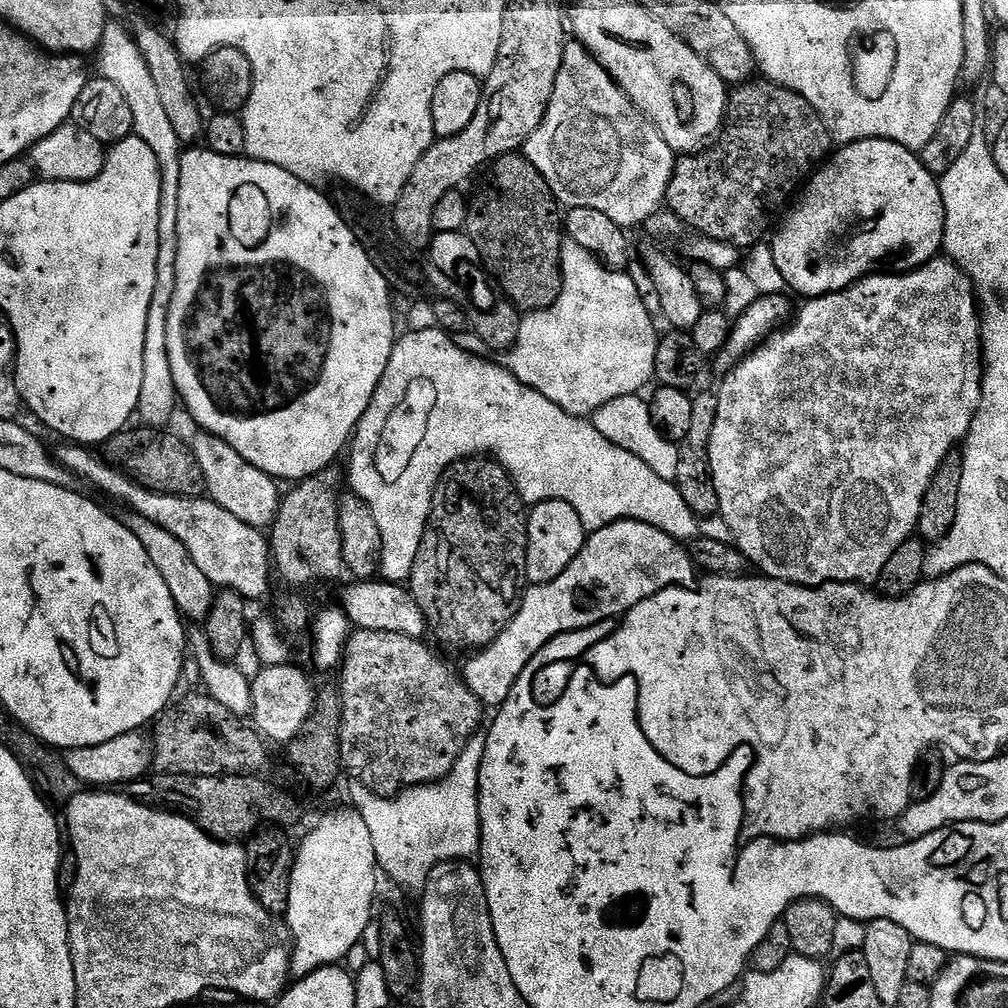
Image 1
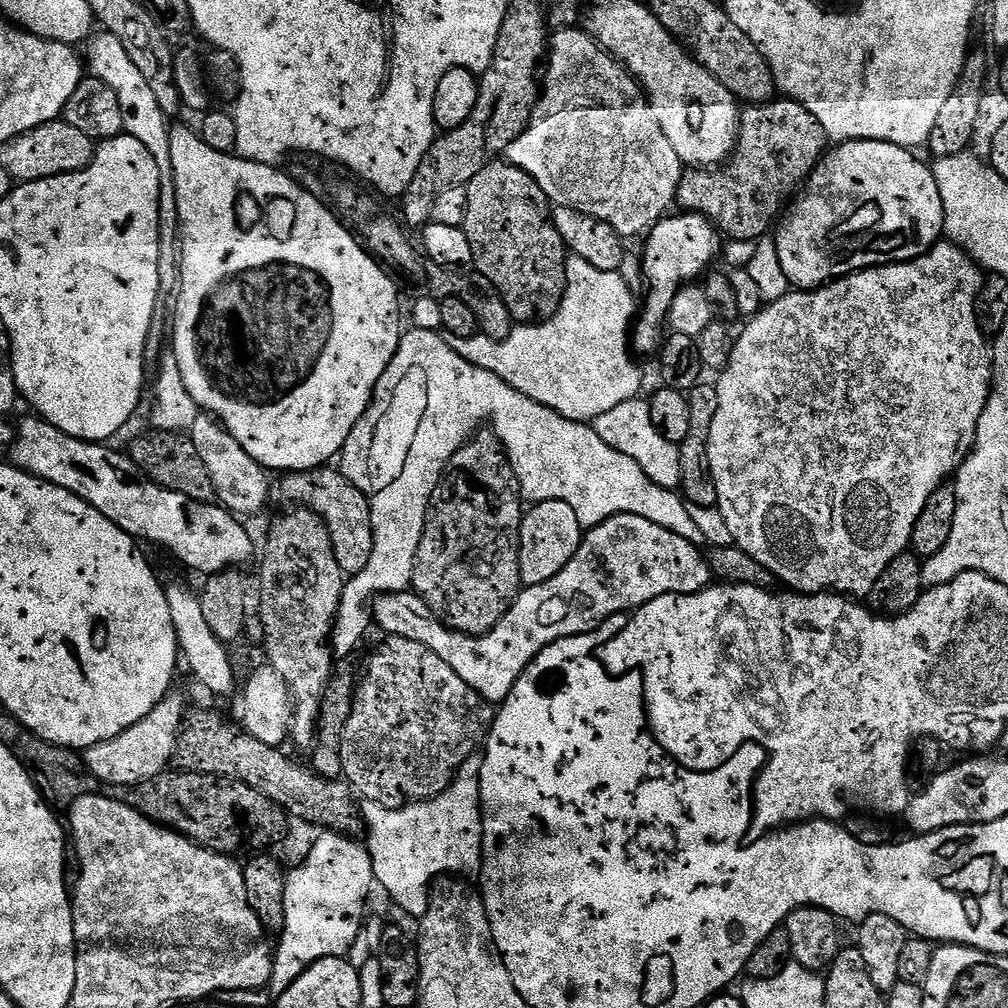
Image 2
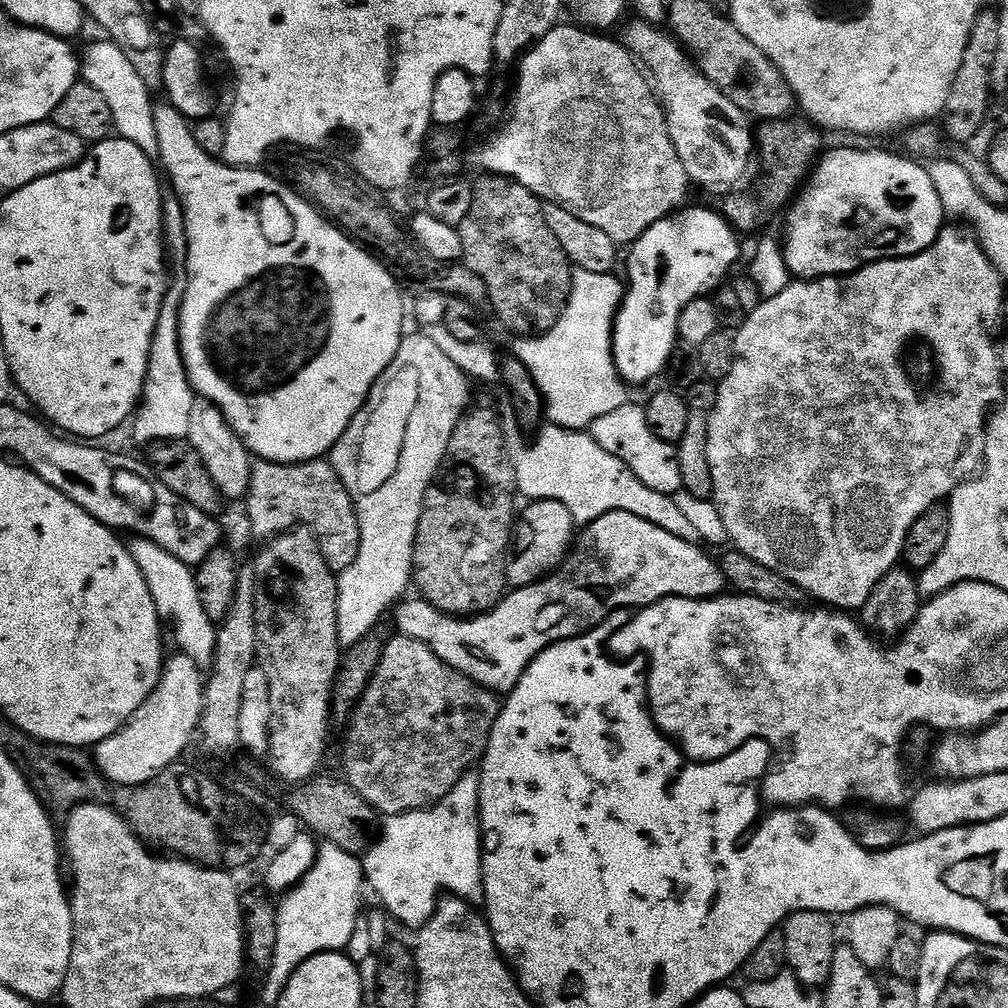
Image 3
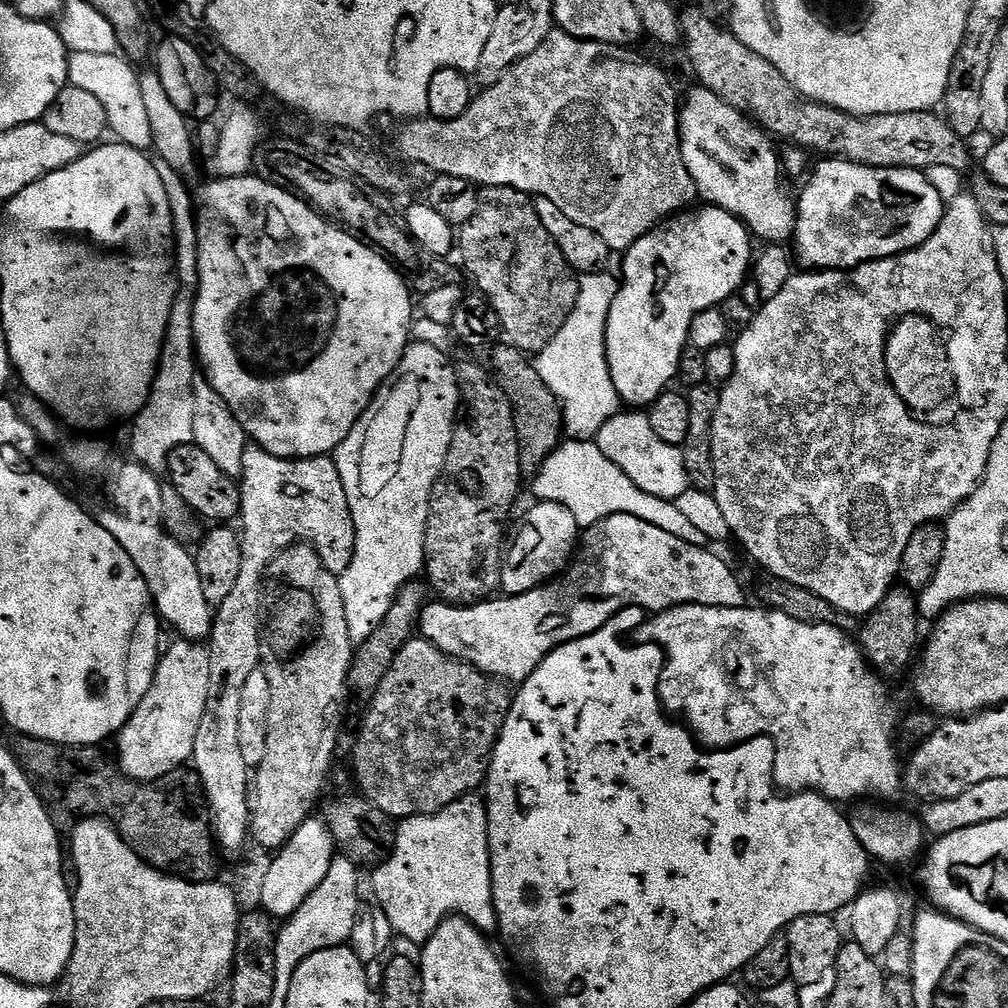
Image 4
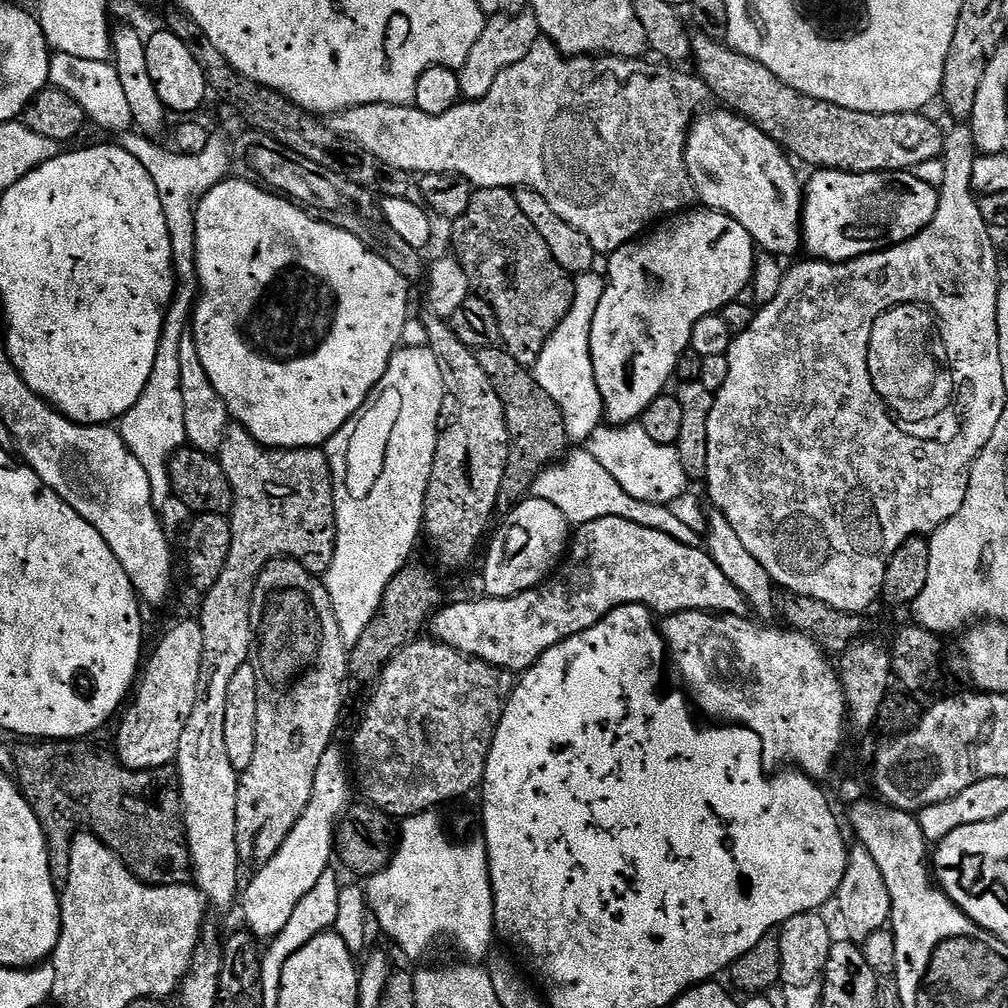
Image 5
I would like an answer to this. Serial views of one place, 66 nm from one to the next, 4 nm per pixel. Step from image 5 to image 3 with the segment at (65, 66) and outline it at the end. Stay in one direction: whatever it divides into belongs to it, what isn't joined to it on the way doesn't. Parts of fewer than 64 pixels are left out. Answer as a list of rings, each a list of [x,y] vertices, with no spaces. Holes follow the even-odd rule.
[[[101,38],[89,43],[84,56],[79,61],[78,68],[82,73],[83,83],[94,86],[102,98],[110,105],[112,114],[112,126],[118,133],[119,139],[134,142],[138,150],[142,150],[147,156],[155,157],[158,150],[158,138],[154,134],[154,99],[153,93],[144,85],[142,78],[130,66],[130,58],[122,54],[122,50],[107,38]]]

